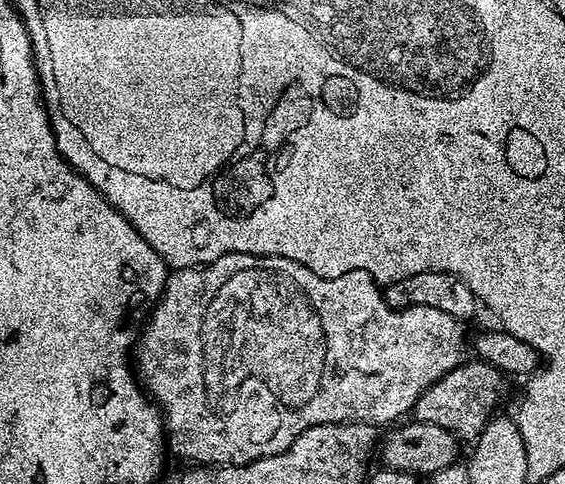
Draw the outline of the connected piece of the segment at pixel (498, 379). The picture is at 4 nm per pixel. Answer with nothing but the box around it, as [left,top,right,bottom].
[414,361,505,441]

